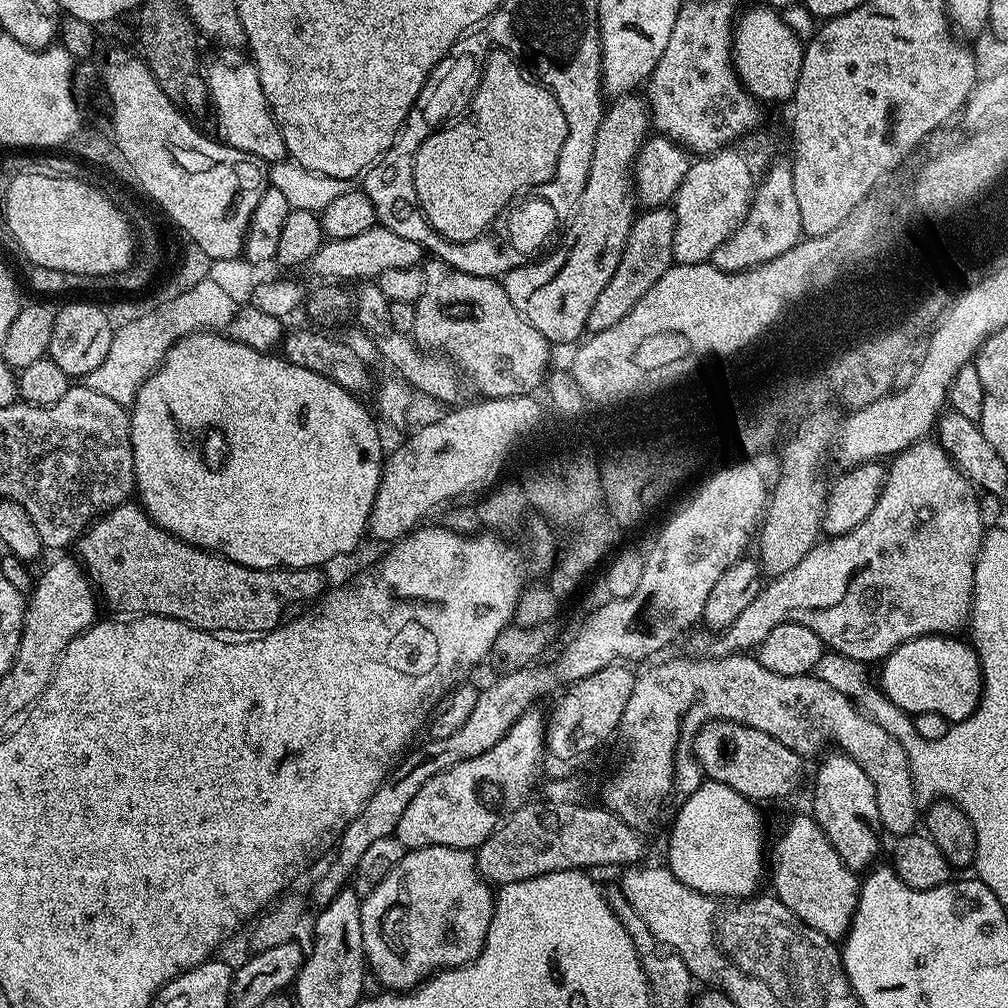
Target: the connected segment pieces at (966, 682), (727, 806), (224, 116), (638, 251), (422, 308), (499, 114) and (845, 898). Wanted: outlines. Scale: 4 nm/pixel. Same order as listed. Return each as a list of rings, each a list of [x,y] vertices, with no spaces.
[[[955,635],[947,636],[919,636],[917,640],[911,640],[900,644],[889,656],[885,656],[880,668],[880,680],[878,687],[884,696],[901,708],[903,712],[915,714],[929,712],[930,714],[942,714],[950,722],[965,720],[974,714],[974,710],[980,705],[980,694],[984,687],[984,677],[980,675],[980,658],[971,643],[963,644],[956,640]]]
[[[701,782],[698,790],[694,790],[694,794],[690,794],[690,798],[686,798],[686,802],[678,810],[676,819],[670,825],[668,836],[668,860],[666,866],[672,871],[676,877],[686,886],[690,886],[694,890],[698,890],[703,896],[719,896],[721,898],[748,898],[757,891],[756,888],[760,884],[760,879],[766,876],[766,848],[764,852],[764,824],[760,821],[760,812],[755,803],[745,798],[742,794],[735,792],[730,786],[718,784],[715,782]]]
[[[216,60],[209,68],[207,65],[206,79],[210,104],[216,116],[216,134],[232,148],[253,153],[264,163],[273,164],[287,157],[285,139],[272,116],[255,64],[244,60]]]
[[[668,206],[649,208],[637,215],[636,221],[632,223],[622,258],[618,262],[618,270],[614,270],[614,278],[606,282],[606,290],[598,294],[598,302],[594,302],[594,310],[590,310],[587,326],[589,333],[616,328],[618,322],[622,322],[622,318],[634,309],[635,303],[642,299],[661,276],[666,274],[668,268],[673,266],[675,225],[675,211]]]
[[[428,258],[422,267],[426,274],[426,286],[422,289],[422,298],[416,301],[416,317],[411,335],[416,343],[425,350],[435,350],[458,365],[463,373],[481,393],[481,397],[510,398],[535,393],[536,387],[543,385],[548,368],[548,351],[550,345],[546,337],[538,334],[518,310],[514,310],[514,302],[506,294],[503,283],[491,276],[475,276],[466,274],[444,260]]]
[[[493,47],[491,51],[492,53],[485,60],[482,60],[482,67],[479,69],[480,83],[472,96],[472,101],[468,103],[466,111],[459,118],[453,119],[447,126],[441,126],[436,131],[430,133],[426,138],[426,142],[422,142],[422,146],[418,146],[418,154],[414,158],[414,190],[416,191],[420,208],[424,211],[424,217],[428,219],[432,229],[438,234],[442,234],[442,238],[451,236],[451,242],[467,242],[471,239],[480,240],[483,237],[483,232],[496,219],[498,221],[501,219],[502,213],[521,195],[519,192],[524,187],[528,187],[529,190],[535,190],[540,184],[548,182],[555,174],[558,156],[562,151],[562,146],[566,142],[566,134],[568,133],[566,114],[562,114],[562,106],[558,106],[558,98],[554,98],[552,91],[544,87],[539,80],[529,75],[527,71],[524,73],[520,69],[522,67],[521,61],[513,53],[497,47]]]
[[[811,815],[796,816],[780,832],[776,840],[776,849],[770,852],[770,880],[777,900],[780,900],[806,926],[818,930],[818,934],[826,934],[826,938],[833,942],[843,941],[848,935],[848,927],[856,913],[856,903],[860,897],[860,880],[857,873],[848,868],[842,858],[838,858],[838,850],[830,846],[830,838],[812,819]]]

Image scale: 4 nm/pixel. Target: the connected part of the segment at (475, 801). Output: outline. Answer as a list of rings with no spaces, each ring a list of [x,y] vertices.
[[[536,710],[523,712],[512,729],[495,746],[486,750],[486,754],[470,758],[466,762],[458,762],[458,766],[450,766],[450,770],[442,770],[442,774],[434,774],[434,778],[430,778],[430,782],[426,782],[426,786],[422,786],[422,790],[418,790],[414,798],[410,798],[402,813],[394,833],[397,845],[404,850],[430,846],[469,850],[480,847],[508,816],[514,814],[529,799],[528,791],[535,786],[536,775],[541,775],[542,772],[545,727],[545,717],[540,717]]]

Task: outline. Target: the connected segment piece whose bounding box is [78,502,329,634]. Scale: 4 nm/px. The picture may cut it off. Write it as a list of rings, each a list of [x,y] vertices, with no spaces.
[[[129,502],[120,504],[117,508],[112,508],[109,512],[105,512],[98,520],[93,520],[84,530],[83,536],[78,541],[78,559],[85,572],[88,573],[89,580],[98,589],[98,596],[101,601],[104,600],[112,608],[117,608],[120,614],[143,614],[146,616],[165,616],[166,618],[174,618],[181,620],[187,624],[191,624],[193,628],[200,628],[204,632],[213,634],[232,634],[228,632],[240,632],[236,634],[263,634],[269,632],[270,629],[277,627],[285,619],[284,611],[291,604],[304,604],[316,602],[323,597],[326,589],[329,587],[328,580],[323,576],[320,568],[251,568],[250,566],[242,566],[238,562],[234,562],[230,558],[220,555],[218,552],[208,552],[205,548],[195,548],[193,544],[188,544],[184,540],[180,540],[174,534],[167,532],[162,526],[158,526],[140,507],[139,503]]]

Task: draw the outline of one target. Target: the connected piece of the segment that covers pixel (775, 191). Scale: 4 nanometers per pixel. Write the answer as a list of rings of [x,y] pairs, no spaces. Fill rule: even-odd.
[[[787,167],[763,173],[752,197],[752,207],[731,238],[714,250],[711,263],[718,270],[742,272],[778,258],[802,239],[798,198],[794,198],[794,178]]]

